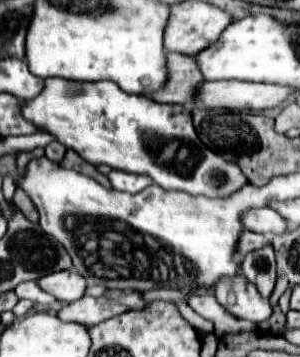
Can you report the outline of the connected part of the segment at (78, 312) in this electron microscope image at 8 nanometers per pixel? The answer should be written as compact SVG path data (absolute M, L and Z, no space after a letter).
M84 296L72 304L66 304L58 316L60 320L66 320L66 322L80 322L80 324L98 324L102 320L108 320L120 312L126 312L128 308L114 302L114 300L108 300L104 296L100 298L92 298L92 296Z

